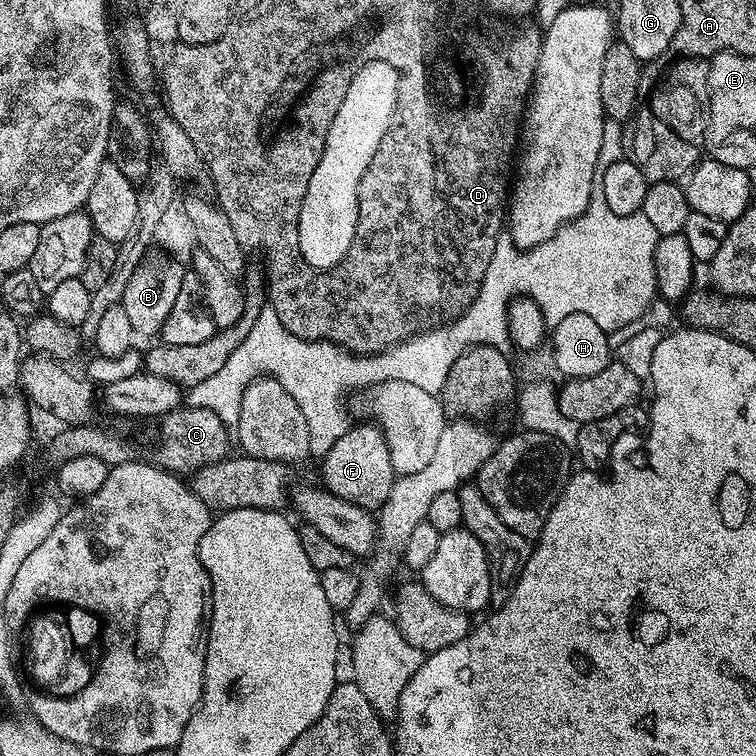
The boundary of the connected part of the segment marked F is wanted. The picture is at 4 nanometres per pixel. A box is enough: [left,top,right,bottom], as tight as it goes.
[319,423,396,510]

